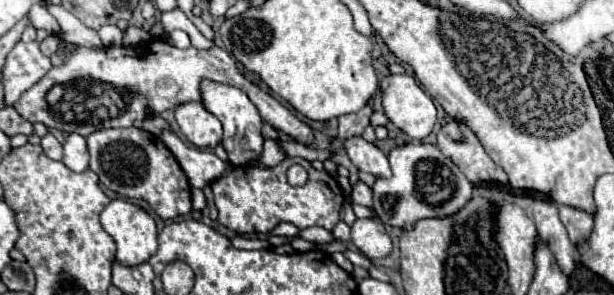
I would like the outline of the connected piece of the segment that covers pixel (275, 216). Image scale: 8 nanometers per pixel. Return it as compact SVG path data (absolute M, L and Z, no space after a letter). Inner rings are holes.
M284 159L276 167L254 167L254 165L238 165L234 173L228 173L212 183L214 203L218 209L218 223L236 231L236 233L270 233L278 223L286 221L296 225L298 229L306 229L312 225L324 227L328 231L340 221L340 207L344 203L344 195L340 185L326 171L316 171L306 159ZM294 163L300 163L308 171L308 183L304 187L292 187L286 181L286 169Z

